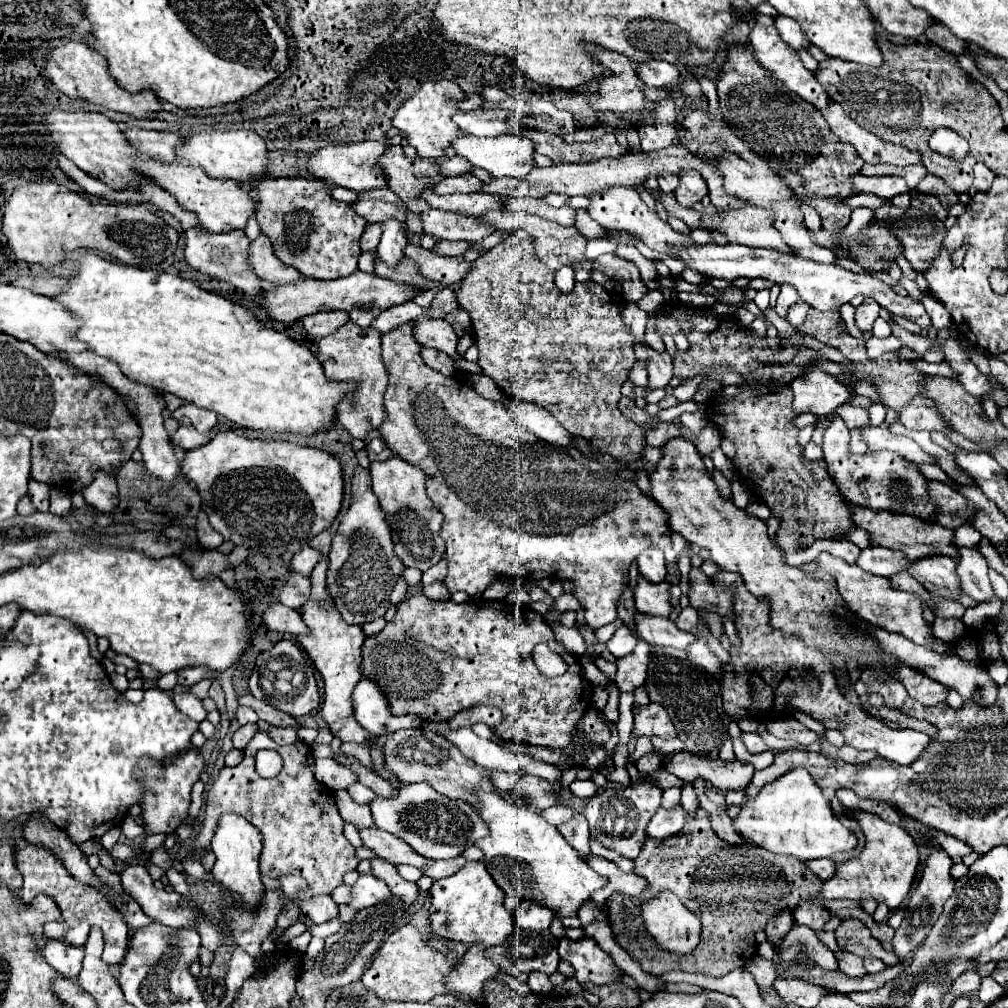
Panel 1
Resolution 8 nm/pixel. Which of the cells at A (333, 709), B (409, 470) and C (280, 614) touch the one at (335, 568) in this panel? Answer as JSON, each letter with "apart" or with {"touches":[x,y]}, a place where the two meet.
{"A":{"touches":[341,615]},"B":{"touches":[386,520]},"C":"apart"}

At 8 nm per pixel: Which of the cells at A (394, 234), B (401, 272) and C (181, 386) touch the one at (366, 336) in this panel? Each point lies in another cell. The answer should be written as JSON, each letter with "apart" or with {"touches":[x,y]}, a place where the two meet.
{"A":"apart","B":"apart","C":{"touches":[337,380]}}

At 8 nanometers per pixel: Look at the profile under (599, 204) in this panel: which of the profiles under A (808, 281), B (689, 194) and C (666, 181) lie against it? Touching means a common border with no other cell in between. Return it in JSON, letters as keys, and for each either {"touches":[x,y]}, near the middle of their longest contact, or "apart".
{"A":{"touches":[684,248]},"B":"apart","C":"apart"}

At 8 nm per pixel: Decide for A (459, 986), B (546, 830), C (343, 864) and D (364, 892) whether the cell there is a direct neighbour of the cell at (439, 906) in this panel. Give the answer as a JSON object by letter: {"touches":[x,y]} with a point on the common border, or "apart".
{"A":{"touches":[477,943]},"B":{"touches":[493,879]},"C":"apart","D":"apart"}

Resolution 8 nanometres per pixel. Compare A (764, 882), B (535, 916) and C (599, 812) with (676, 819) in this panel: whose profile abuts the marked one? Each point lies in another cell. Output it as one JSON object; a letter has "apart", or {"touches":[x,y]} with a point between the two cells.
{"A":{"touches":[668,837]},"B":"apart","C":{"touches":[648,822]}}

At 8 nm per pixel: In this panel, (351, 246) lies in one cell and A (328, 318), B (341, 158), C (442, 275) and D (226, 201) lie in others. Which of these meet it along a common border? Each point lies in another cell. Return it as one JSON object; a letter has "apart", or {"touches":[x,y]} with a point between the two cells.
{"A":"apart","B":{"touches":[321,180]},"C":"apart","D":{"touches":[254,201]}}

